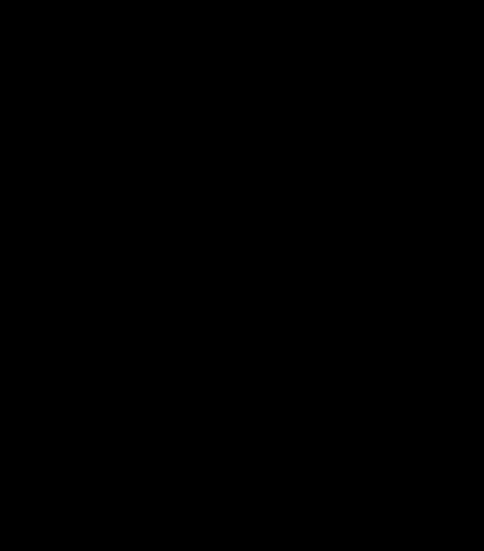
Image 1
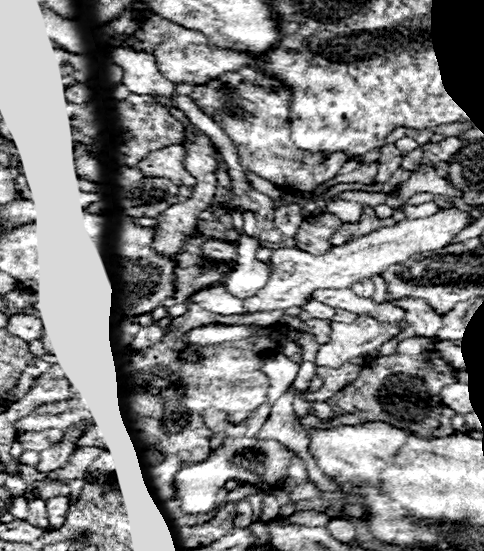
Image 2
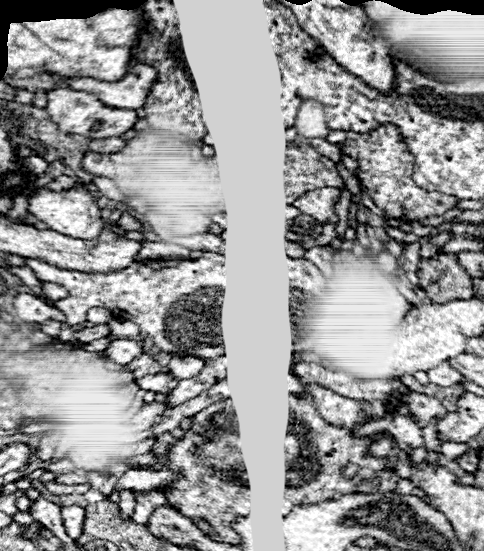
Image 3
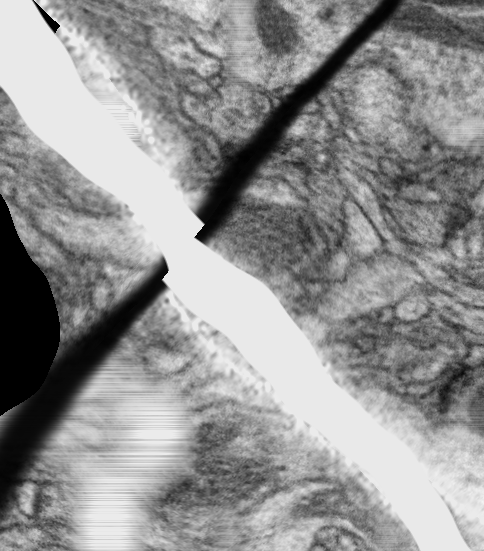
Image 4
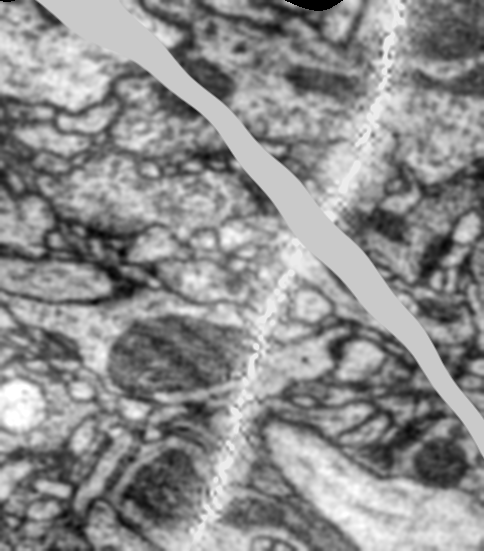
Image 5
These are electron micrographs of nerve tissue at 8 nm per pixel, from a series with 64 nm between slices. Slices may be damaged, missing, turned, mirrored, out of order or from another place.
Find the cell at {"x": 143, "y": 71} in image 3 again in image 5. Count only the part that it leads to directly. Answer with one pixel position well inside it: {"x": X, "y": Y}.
{"x": 96, "y": 120}

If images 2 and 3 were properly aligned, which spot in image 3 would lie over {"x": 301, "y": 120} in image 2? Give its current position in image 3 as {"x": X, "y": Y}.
{"x": 420, "y": 163}

